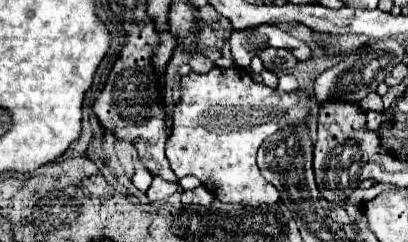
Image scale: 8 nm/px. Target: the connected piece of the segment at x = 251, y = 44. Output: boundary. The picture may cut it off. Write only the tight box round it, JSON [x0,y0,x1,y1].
[228,24,312,68]

